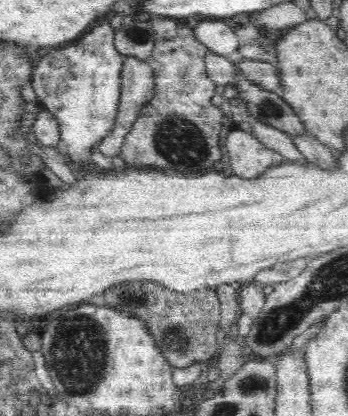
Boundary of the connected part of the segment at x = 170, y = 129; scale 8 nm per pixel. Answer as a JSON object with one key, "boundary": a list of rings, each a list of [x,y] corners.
{"boundary":[[[181,27],[174,38],[158,40],[152,54],[146,62],[154,71],[154,93],[149,103],[141,109],[139,119],[135,120],[131,131],[127,133],[121,147],[121,159],[127,167],[159,167],[167,172],[179,171],[179,175],[199,174],[221,159],[219,133],[226,129],[228,122],[225,112],[213,105],[211,97],[215,95],[216,83],[206,74],[205,56],[209,52],[195,35],[191,27]]]}

